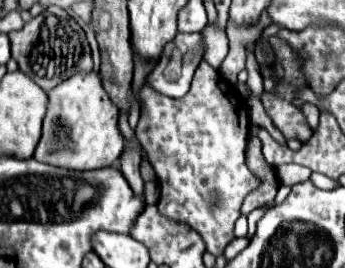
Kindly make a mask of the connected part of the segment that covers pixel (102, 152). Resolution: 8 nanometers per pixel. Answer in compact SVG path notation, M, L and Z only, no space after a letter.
M97 73L73 75L49 91L49 111L43 121L43 135L35 149L35 159L73 171L91 171L117 165L125 139L117 129L117 107L109 101Z

